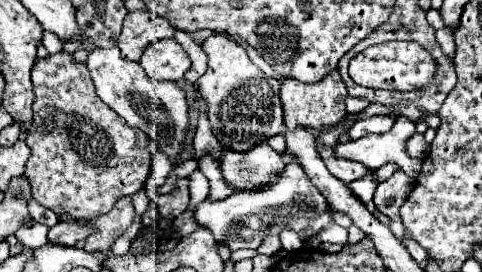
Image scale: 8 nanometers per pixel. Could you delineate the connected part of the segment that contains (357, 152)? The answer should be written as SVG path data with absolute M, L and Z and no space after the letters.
M396 118L396 124L386 134L368 134L358 140L336 144L334 150L340 158L356 160L370 170L378 170L380 166L394 162L398 164L410 178L420 174L420 160L414 160L406 154L408 138L416 134L416 124L408 118Z

